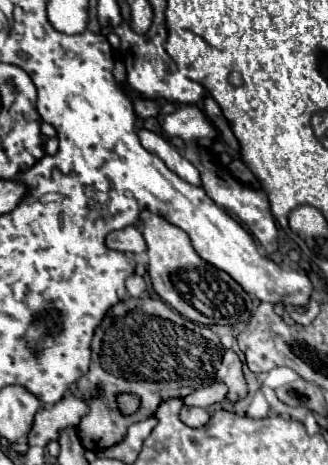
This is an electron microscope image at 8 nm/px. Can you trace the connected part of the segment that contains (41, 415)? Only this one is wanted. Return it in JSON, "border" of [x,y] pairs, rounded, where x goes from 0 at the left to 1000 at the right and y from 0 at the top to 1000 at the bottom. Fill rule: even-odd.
{"border":[[[207,849],[183,858],[159,875],[128,875],[98,910],[98,923],[85,931],[85,957],[122,957],[134,961],[134,948],[177,944],[177,927],[201,923],[213,914],[238,914],[250,892],[262,892],[268,871],[238,849]]]}

